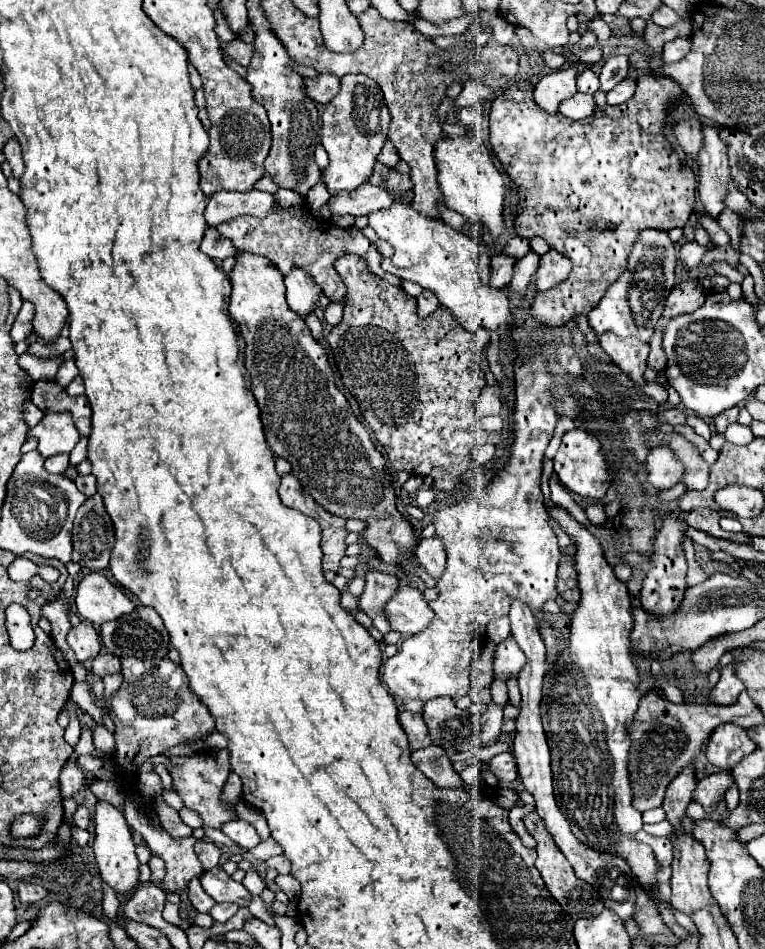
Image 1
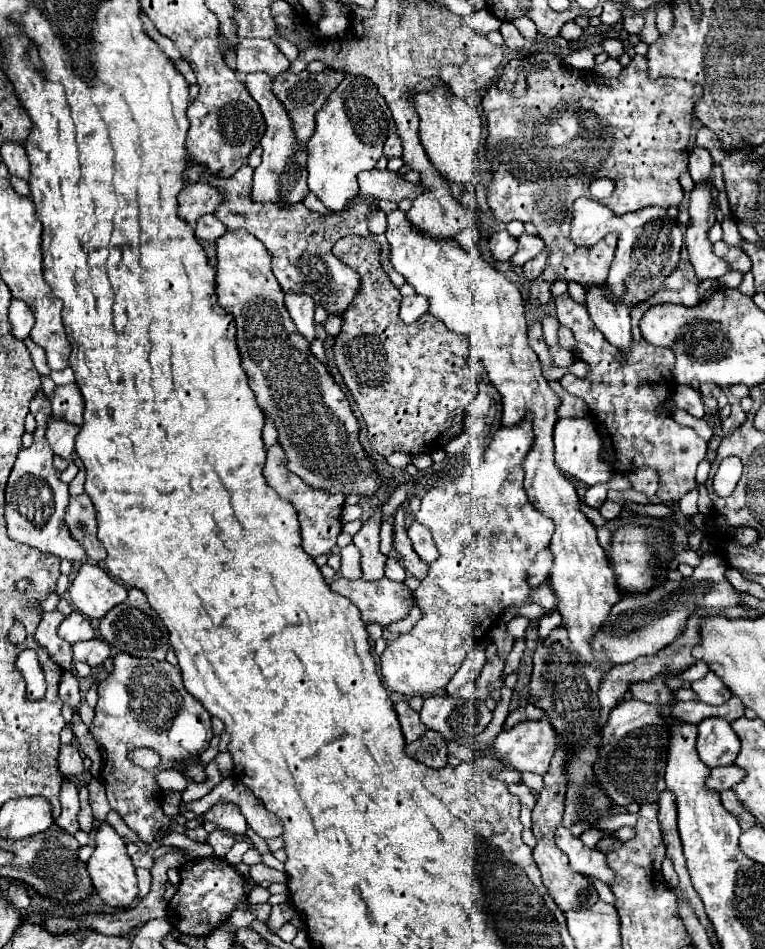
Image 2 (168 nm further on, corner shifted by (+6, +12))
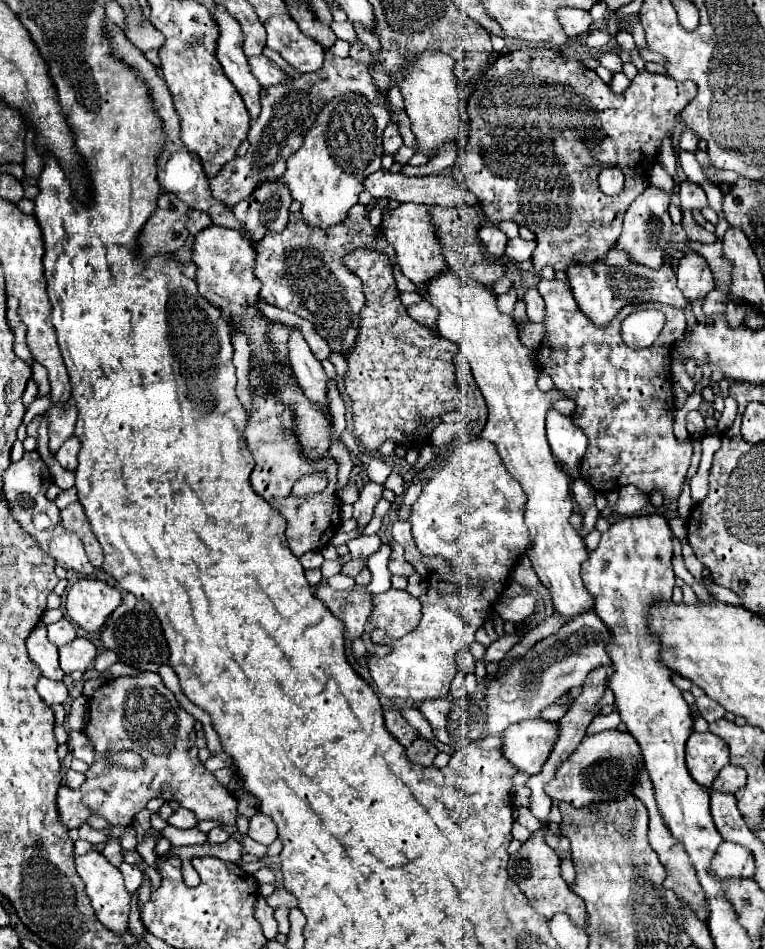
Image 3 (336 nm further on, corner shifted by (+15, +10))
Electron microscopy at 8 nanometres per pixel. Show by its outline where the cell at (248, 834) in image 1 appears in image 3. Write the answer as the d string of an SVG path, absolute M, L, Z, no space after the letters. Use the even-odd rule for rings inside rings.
M154 672L112 678L102 684L90 698L90 722L84 728L84 734L94 744L96 758L78 790L68 786L58 790L62 822L68 828L78 828L84 818L94 814L112 826L130 826L148 800L162 796L164 800L172 798L182 808L192 810L198 820L236 824L236 798L198 760L194 722L194 716L178 704L176 696ZM120 750L132 750L142 756L144 768L128 770L112 766L108 754Z

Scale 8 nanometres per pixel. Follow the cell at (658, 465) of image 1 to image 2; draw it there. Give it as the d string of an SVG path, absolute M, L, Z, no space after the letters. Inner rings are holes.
M643 466L643 468L635 470L635 472L631 472L631 474L629 474L629 482L631 482L631 486L633 486L637 492L647 494L649 498L655 496L657 490L659 490L657 472L655 472L655 470L649 470L649 466L647 466L647 468Z

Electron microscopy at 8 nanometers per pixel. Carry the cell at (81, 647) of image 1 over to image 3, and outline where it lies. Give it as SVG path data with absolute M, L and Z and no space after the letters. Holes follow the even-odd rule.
M62 618L50 626L46 626L48 630L48 640L54 644L54 646L62 646L62 644L68 644L76 638L76 630L72 626L72 622L68 618Z

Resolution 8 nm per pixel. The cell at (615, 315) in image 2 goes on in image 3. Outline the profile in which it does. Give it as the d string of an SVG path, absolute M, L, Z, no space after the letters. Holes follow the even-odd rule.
M614 246L604 256L604 260L600 260L600 266L574 264L572 268L566 270L566 276L568 276L568 282L574 286L574 298L580 306L580 310L596 326L606 326L622 306L632 304L632 302L662 302L662 304L668 304L668 306L674 306L680 310L686 308L686 300L678 292L676 272L674 272L668 256L658 270L652 270L652 268L644 268L644 266L628 260L628 256L624 256L624 252L620 252L620 248Z

